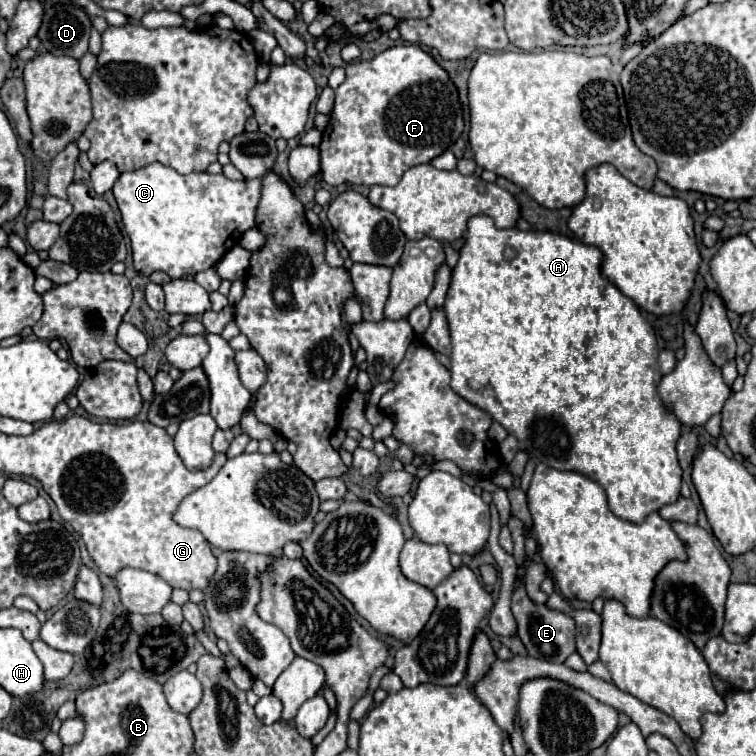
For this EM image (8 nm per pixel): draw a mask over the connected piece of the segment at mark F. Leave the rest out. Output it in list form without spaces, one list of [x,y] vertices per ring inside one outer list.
[[[398,44],[380,52],[372,60],[350,62],[346,66],[346,80],[336,88],[334,110],[330,114],[328,126],[322,132],[320,174],[330,186],[338,186],[342,182],[364,186],[396,186],[408,168],[426,164],[446,152],[458,140],[462,130],[462,106],[456,86],[446,70],[440,68],[420,46]]]

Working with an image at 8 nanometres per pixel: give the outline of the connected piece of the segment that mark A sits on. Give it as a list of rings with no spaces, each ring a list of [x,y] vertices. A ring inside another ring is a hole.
[[[472,216],[468,220],[468,230],[464,236],[464,246],[460,258],[452,270],[450,288],[446,292],[444,312],[450,324],[452,338],[452,390],[472,402],[474,406],[486,410],[496,422],[500,422],[508,434],[516,436],[520,446],[538,462],[548,462],[548,466],[560,466],[560,470],[576,470],[594,482],[598,482],[608,498],[608,508],[622,520],[642,522],[650,512],[658,512],[660,506],[674,502],[680,496],[682,468],[676,458],[676,442],[680,438],[680,422],[670,410],[664,408],[658,392],[662,374],[658,372],[658,344],[656,334],[648,320],[640,314],[640,308],[622,294],[614,284],[602,278],[600,272],[602,252],[596,246],[572,240],[554,232],[536,232],[536,230],[518,230],[504,228],[498,230],[488,216]]]

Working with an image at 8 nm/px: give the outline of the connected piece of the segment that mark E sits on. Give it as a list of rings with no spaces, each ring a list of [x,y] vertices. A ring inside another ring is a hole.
[[[524,582],[514,590],[512,596],[512,614],[518,624],[518,638],[528,650],[528,656],[548,660],[548,662],[558,662],[562,664],[574,650],[574,634],[576,634],[576,622],[572,622],[570,616],[550,610],[546,604],[536,604],[528,598]]]

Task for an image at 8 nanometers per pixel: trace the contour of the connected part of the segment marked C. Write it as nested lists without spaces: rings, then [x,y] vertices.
[[[154,162],[132,172],[122,172],[112,192],[132,244],[136,272],[142,276],[150,276],[152,272],[166,272],[170,278],[184,278],[212,268],[232,246],[240,242],[246,230],[254,228],[256,206],[260,200],[260,180],[256,178],[236,182],[228,180],[224,174],[206,172],[190,172],[182,176],[176,170]]]

